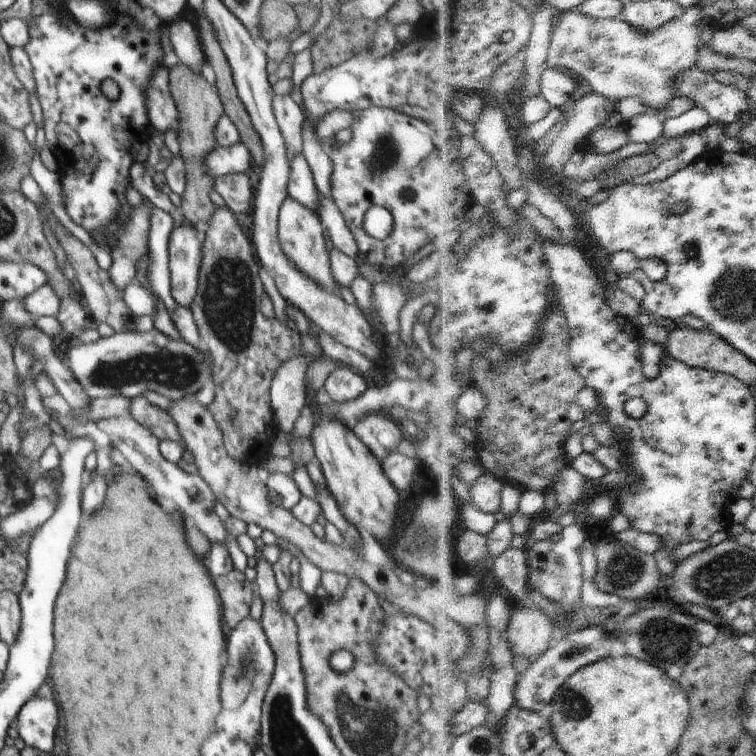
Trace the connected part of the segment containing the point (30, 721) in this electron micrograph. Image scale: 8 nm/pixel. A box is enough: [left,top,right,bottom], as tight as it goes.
[17,697,58,753]

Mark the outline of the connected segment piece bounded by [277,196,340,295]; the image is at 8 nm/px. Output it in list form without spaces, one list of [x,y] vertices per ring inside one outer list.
[[[288,196],[283,201],[279,211],[277,232],[280,247],[290,263],[294,264],[301,272],[308,274],[310,279],[313,279],[321,288],[340,295],[340,286],[335,284],[331,276],[329,252],[325,248],[325,240],[322,236],[324,232],[323,225],[315,212],[310,211]]]

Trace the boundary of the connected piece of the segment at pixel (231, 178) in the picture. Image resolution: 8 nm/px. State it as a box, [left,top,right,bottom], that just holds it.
[213,173,254,213]

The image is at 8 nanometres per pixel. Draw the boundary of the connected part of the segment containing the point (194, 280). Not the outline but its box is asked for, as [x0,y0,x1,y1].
[168,223,202,308]

